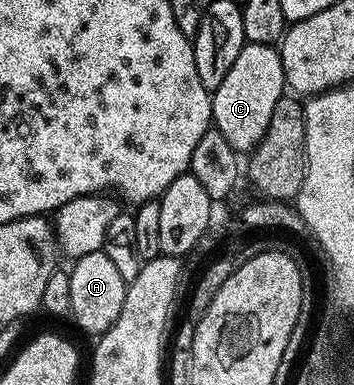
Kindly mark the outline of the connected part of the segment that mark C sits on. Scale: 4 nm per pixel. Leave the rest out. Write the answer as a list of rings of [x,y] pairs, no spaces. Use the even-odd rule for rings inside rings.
[[[246,42],[239,56],[235,56],[235,64],[231,64],[227,76],[223,76],[223,84],[212,91],[212,125],[233,150],[252,152],[263,140],[267,124],[271,124],[271,112],[275,112],[275,104],[279,104],[286,90],[280,49],[277,46]]]

